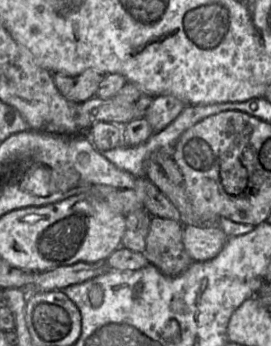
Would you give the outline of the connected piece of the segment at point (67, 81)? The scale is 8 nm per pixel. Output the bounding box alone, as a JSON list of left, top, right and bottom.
[53,70,104,104]

